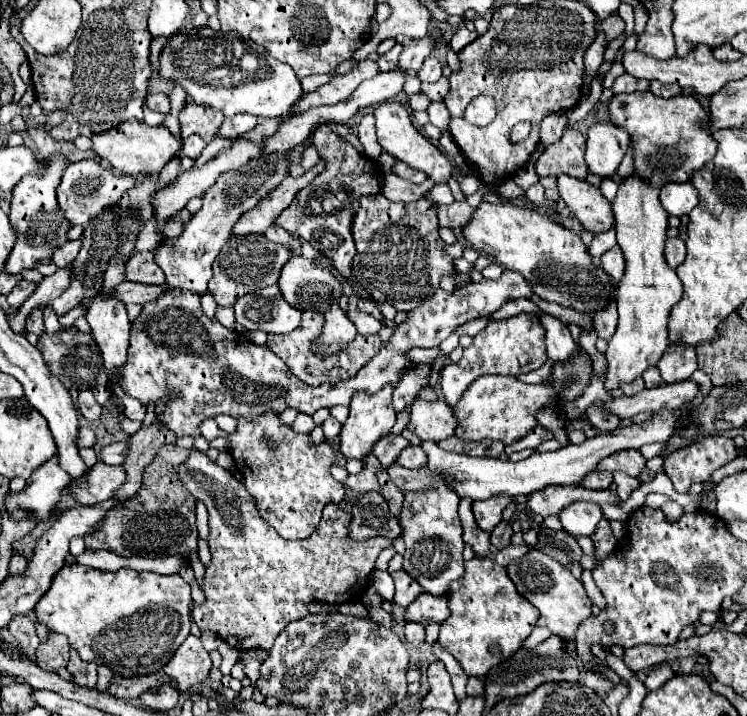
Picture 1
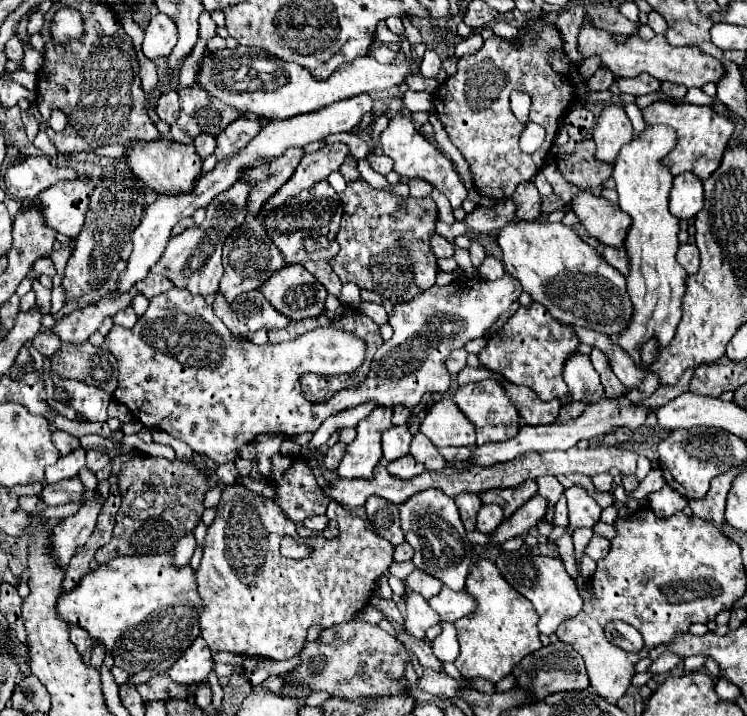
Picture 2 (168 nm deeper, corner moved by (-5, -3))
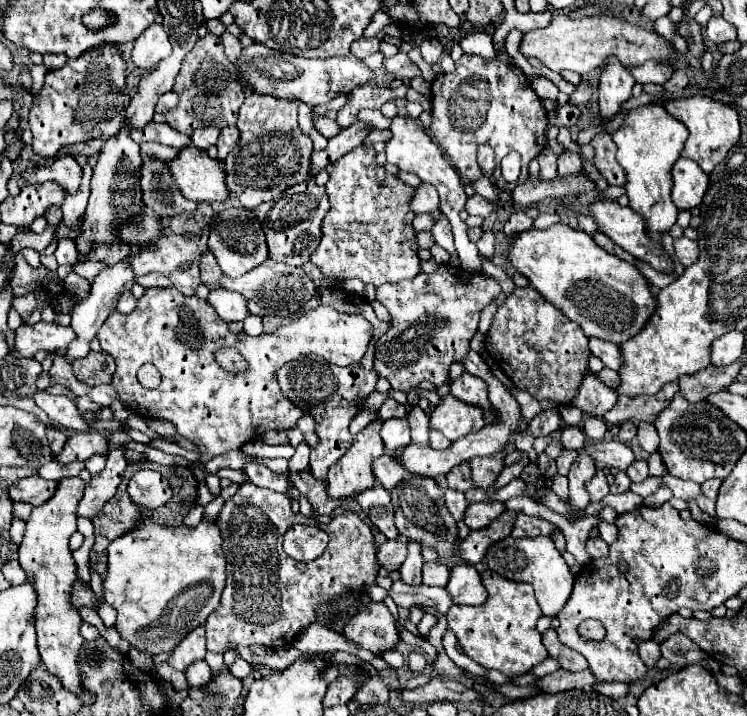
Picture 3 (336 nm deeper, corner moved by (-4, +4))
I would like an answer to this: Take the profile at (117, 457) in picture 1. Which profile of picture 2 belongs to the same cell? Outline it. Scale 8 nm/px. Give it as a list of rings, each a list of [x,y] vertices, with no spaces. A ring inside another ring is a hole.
[[[88,448],[88,450],[86,450],[86,466],[88,466],[90,470],[94,470],[94,472],[104,470],[110,462],[112,462],[112,458],[110,458],[108,452],[104,452],[104,450],[94,450],[94,448]]]

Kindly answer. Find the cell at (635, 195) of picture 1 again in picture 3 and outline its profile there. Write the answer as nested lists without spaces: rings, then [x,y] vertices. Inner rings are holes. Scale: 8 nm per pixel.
[[[647,103],[631,109],[613,135],[613,141],[617,145],[617,161],[627,173],[625,189],[629,207],[645,217],[647,233],[655,241],[661,241],[661,233],[669,231],[677,221],[679,209],[671,201],[673,179],[669,177],[669,169],[673,167],[673,161],[681,157],[681,149],[687,137],[687,127],[679,119],[669,115],[661,103]]]

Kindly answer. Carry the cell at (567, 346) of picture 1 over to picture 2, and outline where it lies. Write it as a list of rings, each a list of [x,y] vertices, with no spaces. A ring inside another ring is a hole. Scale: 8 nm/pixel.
[[[574,352],[566,358],[564,364],[564,382],[570,388],[572,400],[594,402],[604,396],[604,388],[600,384],[600,376],[592,366],[590,356],[582,352]]]

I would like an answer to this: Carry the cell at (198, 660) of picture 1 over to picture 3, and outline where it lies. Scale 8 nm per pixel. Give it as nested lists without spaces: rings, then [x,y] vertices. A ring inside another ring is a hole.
[[[199,625],[197,629],[193,629],[193,633],[189,633],[179,645],[177,649],[173,649],[171,657],[169,657],[169,665],[185,671],[193,661],[199,661],[205,657],[205,627]]]

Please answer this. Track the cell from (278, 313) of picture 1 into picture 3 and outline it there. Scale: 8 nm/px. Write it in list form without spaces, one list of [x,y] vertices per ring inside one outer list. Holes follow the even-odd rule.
[[[213,289],[207,297],[207,303],[215,309],[221,321],[243,321],[249,311],[245,309],[245,299],[239,293],[227,291],[227,289]]]

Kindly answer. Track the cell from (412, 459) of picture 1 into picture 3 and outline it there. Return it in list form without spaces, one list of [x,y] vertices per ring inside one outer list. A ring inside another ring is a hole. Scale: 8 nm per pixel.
[[[383,455],[373,461],[373,475],[375,481],[379,481],[381,487],[385,487],[387,491],[393,489],[399,481],[409,479],[409,473],[405,473],[405,469],[401,469],[401,465],[397,465],[397,461],[393,461],[393,457],[389,455]]]

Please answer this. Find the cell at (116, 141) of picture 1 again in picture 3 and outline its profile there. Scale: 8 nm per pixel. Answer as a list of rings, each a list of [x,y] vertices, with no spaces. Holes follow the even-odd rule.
[[[183,149],[179,159],[169,163],[171,175],[191,201],[207,201],[221,203],[229,197],[229,189],[225,185],[225,167],[219,159],[211,159],[207,151],[199,149]]]

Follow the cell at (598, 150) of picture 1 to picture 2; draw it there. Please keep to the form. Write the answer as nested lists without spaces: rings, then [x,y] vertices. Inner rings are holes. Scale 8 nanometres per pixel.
[[[606,106],[596,120],[594,126],[594,142],[596,142],[596,160],[614,164],[624,144],[634,140],[632,124],[620,106]]]

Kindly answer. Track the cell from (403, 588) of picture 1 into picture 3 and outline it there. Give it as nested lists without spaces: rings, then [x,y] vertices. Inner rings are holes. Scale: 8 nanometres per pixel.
[[[439,561],[423,563],[423,583],[445,587],[449,583],[449,567]]]

